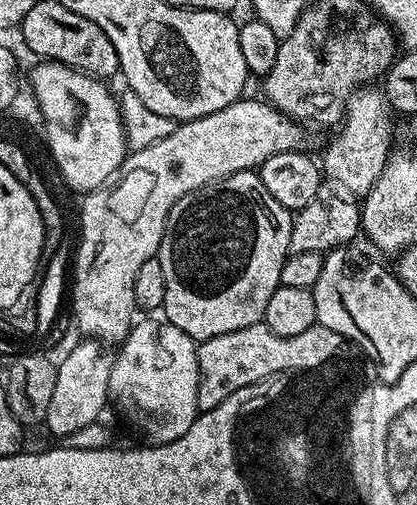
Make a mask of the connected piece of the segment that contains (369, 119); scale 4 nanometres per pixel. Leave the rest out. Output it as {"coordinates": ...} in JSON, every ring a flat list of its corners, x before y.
{"coordinates":[[362,87,346,101,345,115,339,125,341,134,325,149,325,161,323,160,324,176,328,178,328,180,330,177,335,184,342,185,342,187,337,187,340,187,349,195,364,195,369,193,371,187,375,187,379,175,383,175,383,167,388,163,391,156,391,148,389,149,389,143,393,139,393,121,389,118,391,106,384,92,382,92,380,88,373,88,377,87]]}

